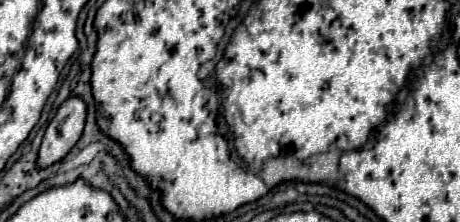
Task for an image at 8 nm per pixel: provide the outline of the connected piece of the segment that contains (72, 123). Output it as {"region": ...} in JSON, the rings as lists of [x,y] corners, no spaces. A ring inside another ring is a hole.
{"region":[[[70,96],[56,112],[52,122],[46,128],[40,152],[38,166],[48,168],[54,162],[62,160],[72,146],[80,140],[86,122],[86,102],[80,96]]]}

